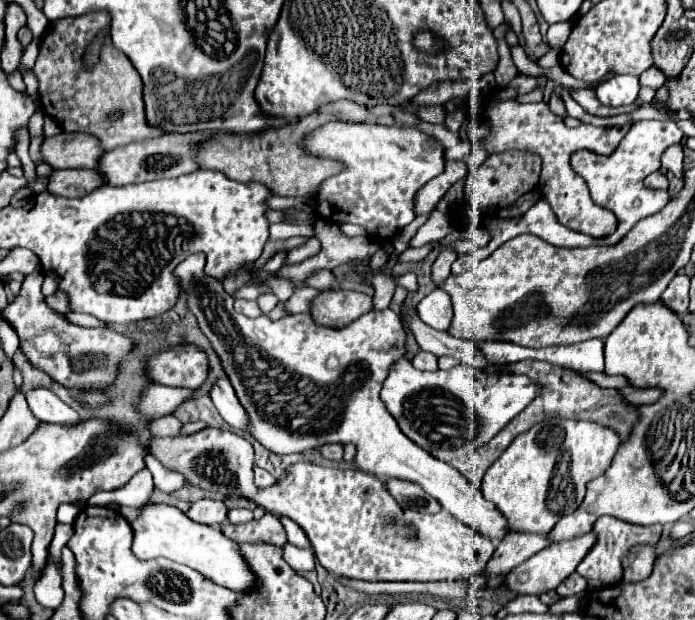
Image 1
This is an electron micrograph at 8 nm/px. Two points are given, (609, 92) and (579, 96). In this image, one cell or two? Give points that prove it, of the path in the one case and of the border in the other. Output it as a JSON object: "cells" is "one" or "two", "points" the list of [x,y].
{"cells":"two","points":[[595,90],[597,98],[601,101],[601,104],[604,104],[605,106],[621,107],[634,104]]}

